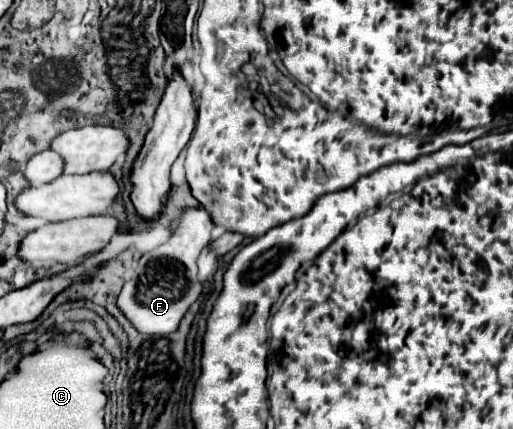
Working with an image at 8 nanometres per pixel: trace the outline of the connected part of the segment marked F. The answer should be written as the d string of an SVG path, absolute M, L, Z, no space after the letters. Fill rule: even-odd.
M189 208L181 216L173 238L139 260L135 274L123 284L117 300L117 306L139 332L165 336L179 328L181 318L203 290L201 282L197 280L197 258L201 250L211 244L211 230L213 220L203 208Z

